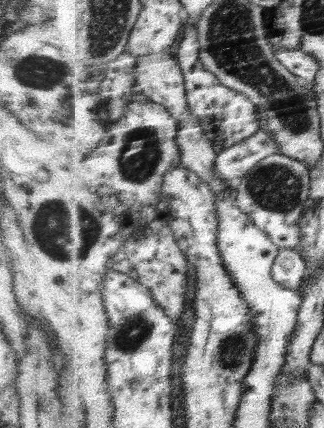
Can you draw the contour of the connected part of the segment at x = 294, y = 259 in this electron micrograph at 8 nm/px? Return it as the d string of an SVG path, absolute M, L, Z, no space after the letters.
M282 249L275 262L273 276L276 282L288 288L304 290L303 282L307 275L307 261L298 251Z

